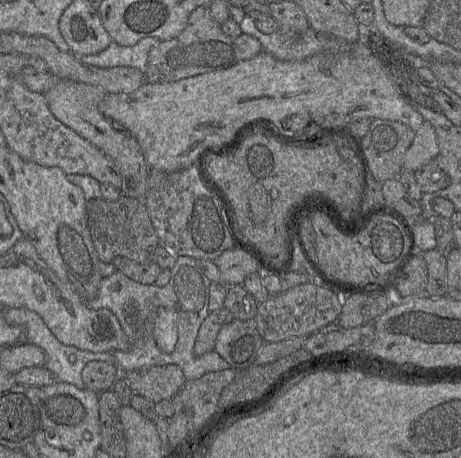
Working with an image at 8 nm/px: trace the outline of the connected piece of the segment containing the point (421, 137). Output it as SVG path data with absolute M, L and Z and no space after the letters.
M423 121L416 131L414 140L407 150L403 160L403 170L416 171L439 153L437 135L434 127Z

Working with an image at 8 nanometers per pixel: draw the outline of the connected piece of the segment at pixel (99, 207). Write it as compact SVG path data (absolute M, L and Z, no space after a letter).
M120 196L115 201L103 198L85 201L87 226L99 261L111 263L115 257L125 257L139 264L154 261L159 239L154 230L144 201Z

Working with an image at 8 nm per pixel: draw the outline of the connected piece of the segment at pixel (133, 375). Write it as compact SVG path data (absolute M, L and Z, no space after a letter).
M174 364L120 373L120 377L134 394L140 394L153 402L173 398L186 384L183 371Z

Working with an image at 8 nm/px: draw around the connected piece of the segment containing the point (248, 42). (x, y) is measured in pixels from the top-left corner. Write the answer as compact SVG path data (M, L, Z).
M199 6L189 16L185 29L175 38L160 41L149 52L146 82L168 83L199 74L229 68L256 57L262 52L260 41L248 34L238 37L226 35L211 16L209 6Z

